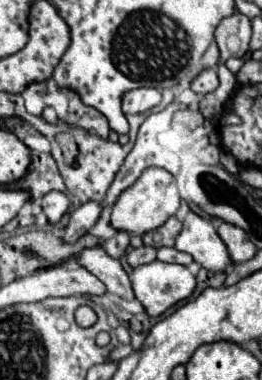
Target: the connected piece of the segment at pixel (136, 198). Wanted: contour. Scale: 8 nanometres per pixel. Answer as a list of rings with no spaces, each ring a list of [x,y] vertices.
[[[149,167],[115,201],[113,213],[111,213],[111,225],[117,231],[129,231],[129,233],[135,233],[135,235],[143,235],[147,231],[161,227],[171,215],[175,215],[179,205],[181,205],[181,195],[179,195],[175,177],[161,167]]]

